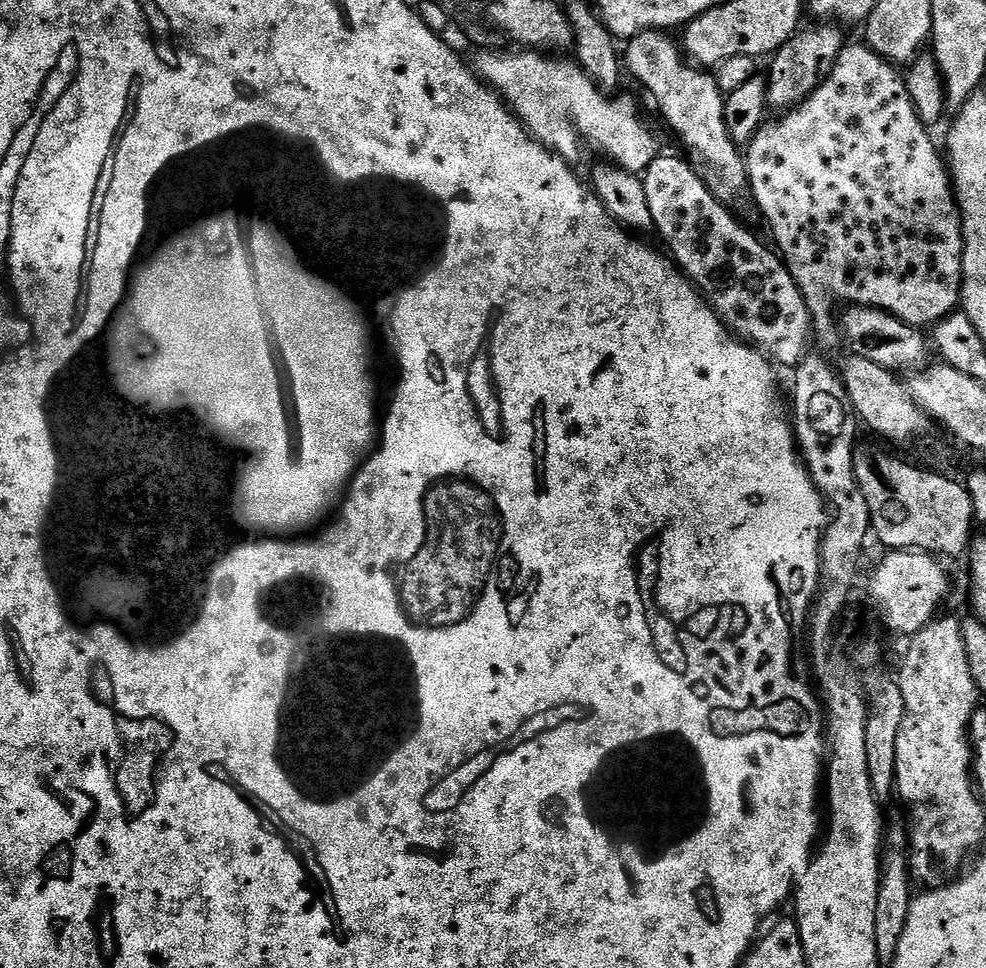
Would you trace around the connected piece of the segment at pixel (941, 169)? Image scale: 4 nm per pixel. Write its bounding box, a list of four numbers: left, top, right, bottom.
[746,43,964,348]

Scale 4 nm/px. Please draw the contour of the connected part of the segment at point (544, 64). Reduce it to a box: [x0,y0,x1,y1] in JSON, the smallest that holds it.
[470,50,662,173]

